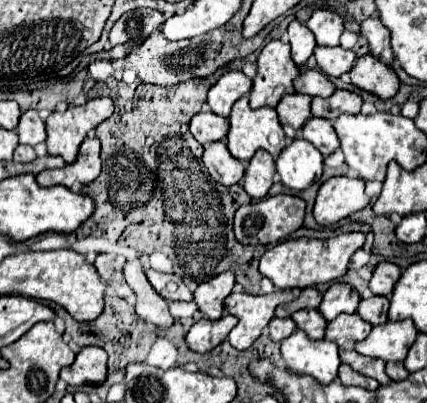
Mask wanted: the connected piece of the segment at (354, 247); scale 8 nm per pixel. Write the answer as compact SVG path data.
M344 233L332 239L288 239L270 247L260 259L260 273L268 277L278 289L306 289L344 277L350 257L362 249L366 241L364 233Z

